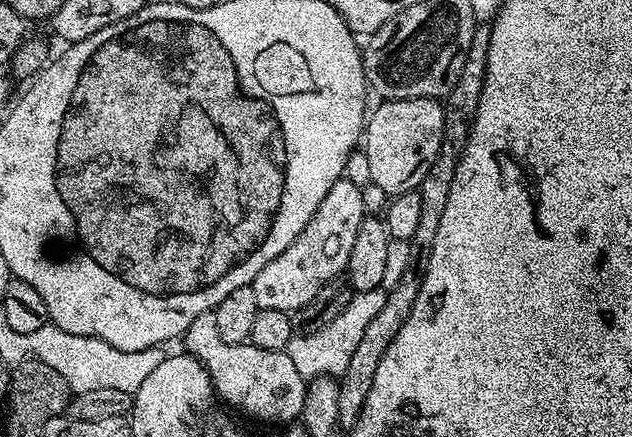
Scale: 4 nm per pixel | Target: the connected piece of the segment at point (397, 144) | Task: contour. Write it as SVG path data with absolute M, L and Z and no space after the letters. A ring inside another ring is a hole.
M406 98L405 100L384 100L376 109L371 109L362 133L362 151L370 158L370 178L385 191L388 198L419 189L422 178L430 174L430 166L440 153L444 137L444 105L440 100L430 98Z

